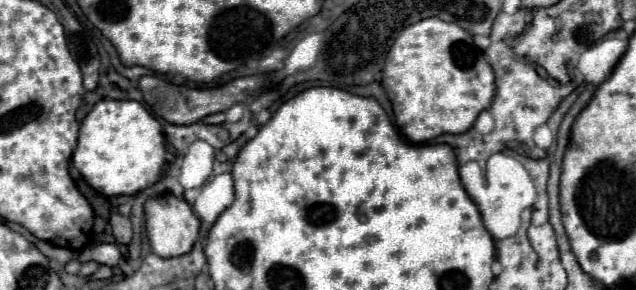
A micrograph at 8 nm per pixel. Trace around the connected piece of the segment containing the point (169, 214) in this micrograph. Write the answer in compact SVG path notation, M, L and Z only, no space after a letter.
M166 193L166 195L158 195L158 197L148 199L144 209L146 209L146 235L150 241L152 253L156 253L158 257L164 257L164 259L190 253L194 241L198 239L200 221L184 199L176 199L174 195Z

